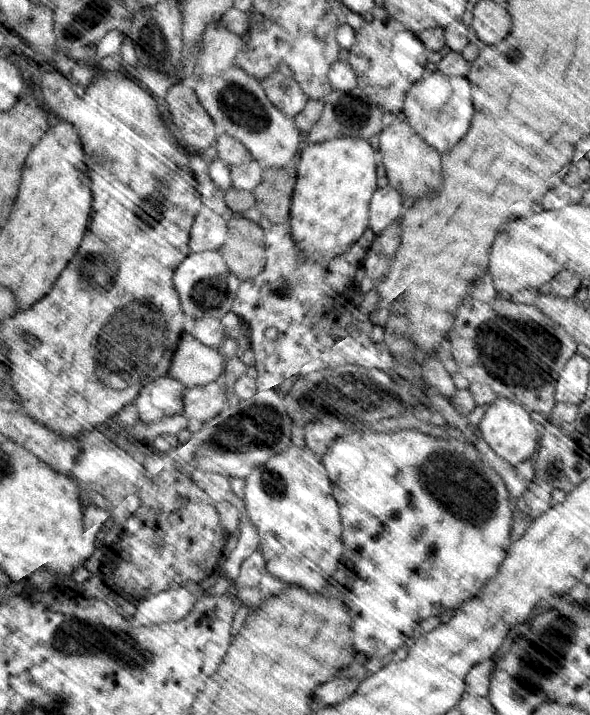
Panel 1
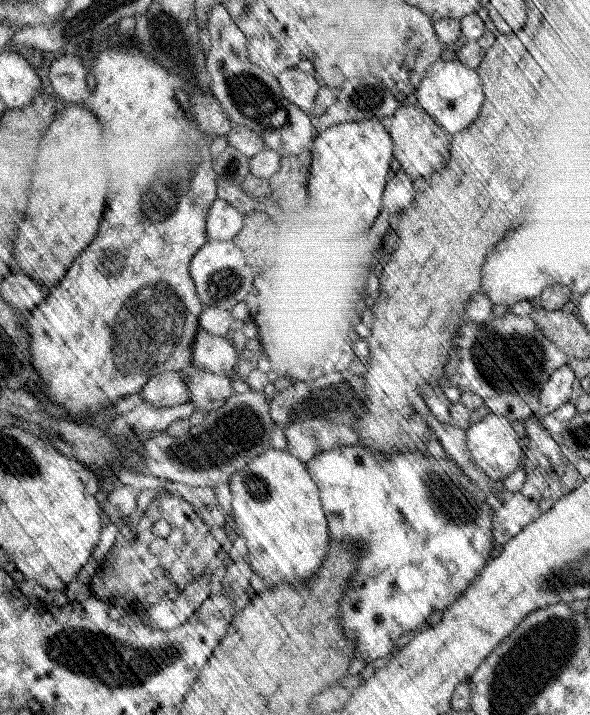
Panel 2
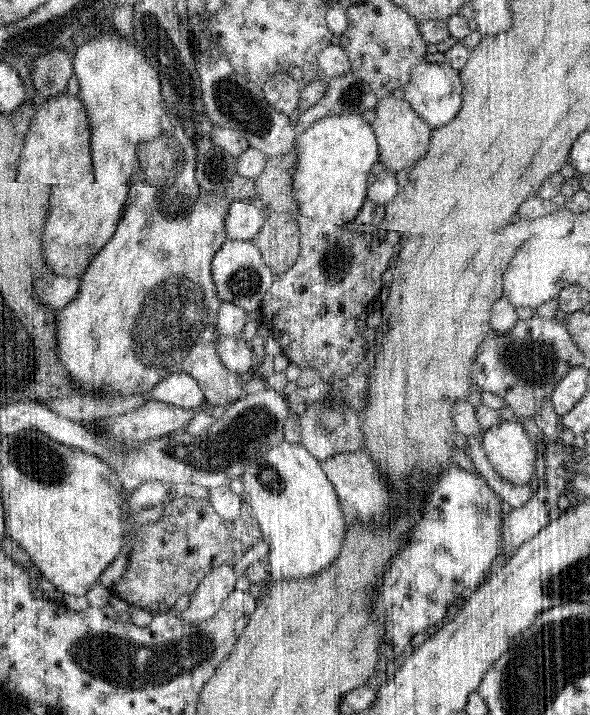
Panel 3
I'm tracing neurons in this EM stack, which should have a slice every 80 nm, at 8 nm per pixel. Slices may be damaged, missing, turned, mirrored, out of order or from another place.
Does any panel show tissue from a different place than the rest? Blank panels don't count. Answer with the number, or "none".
none

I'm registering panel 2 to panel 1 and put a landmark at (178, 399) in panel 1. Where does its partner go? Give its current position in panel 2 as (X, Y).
(190, 389)

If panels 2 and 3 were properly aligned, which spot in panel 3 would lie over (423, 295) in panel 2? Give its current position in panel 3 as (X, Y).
(441, 295)

